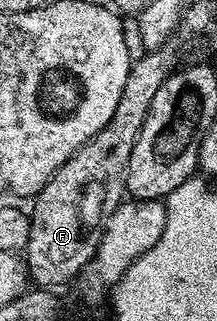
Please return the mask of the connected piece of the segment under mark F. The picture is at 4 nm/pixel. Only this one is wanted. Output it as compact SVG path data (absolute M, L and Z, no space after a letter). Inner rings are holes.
M175 35L161 47L144 52L144 57L132 64L129 79L125 79L113 119L109 119L89 143L81 146L53 174L43 190L35 194L35 206L29 209L31 226L25 260L30 280L36 286L55 287L51 285L63 285L78 278L95 257L97 247L103 242L109 215L113 215L128 196L129 159L133 147L137 147L137 135L141 135L141 127L145 127L153 95L157 95L157 87L161 87L164 79L175 72L182 53L183 45Z

